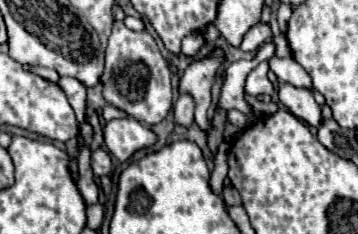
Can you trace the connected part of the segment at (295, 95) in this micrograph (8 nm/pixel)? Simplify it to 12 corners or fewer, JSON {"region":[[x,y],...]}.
{"region":[[280,84],[280,102],[318,128],[322,108],[306,88]]}

